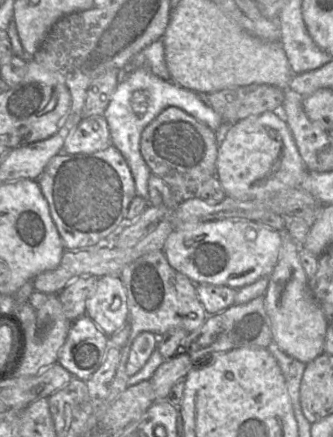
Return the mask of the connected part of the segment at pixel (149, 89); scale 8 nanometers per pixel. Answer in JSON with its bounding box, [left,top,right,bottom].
[103,67,223,203]

